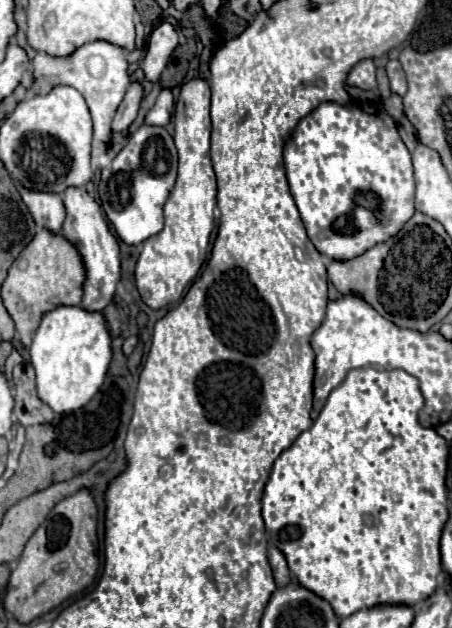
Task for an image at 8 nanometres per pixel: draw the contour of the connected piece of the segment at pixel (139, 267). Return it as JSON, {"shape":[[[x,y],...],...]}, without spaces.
{"shape":[[[190,80],[182,86],[174,112],[174,144],[178,148],[178,180],[164,204],[164,230],[148,238],[136,262],[136,288],[146,306],[158,310],[182,298],[206,260],[210,232],[214,228],[216,176],[210,162],[210,86],[206,80]]]}

